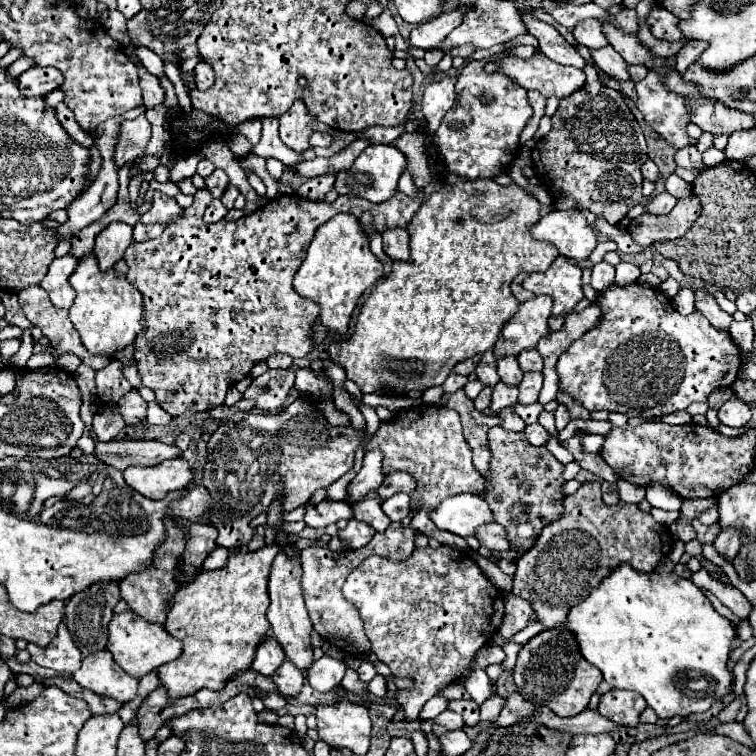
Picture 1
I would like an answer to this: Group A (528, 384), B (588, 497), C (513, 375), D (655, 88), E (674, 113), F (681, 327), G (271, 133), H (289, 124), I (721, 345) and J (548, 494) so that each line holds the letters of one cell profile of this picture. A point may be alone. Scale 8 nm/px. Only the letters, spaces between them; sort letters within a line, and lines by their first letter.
A
B
C
D E
F I
G
H
J

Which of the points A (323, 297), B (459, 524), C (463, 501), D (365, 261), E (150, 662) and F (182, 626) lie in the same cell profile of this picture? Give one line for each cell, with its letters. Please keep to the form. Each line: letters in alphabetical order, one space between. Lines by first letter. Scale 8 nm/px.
A D
B C
E
F

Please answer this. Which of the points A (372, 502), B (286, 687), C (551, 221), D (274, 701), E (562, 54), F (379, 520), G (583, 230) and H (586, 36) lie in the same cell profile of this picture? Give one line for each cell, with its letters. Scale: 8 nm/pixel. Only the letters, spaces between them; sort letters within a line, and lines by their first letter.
A F
B
C G
D
E
H

